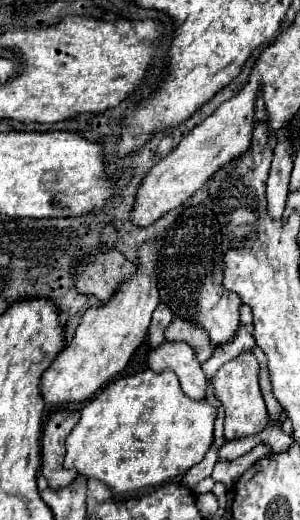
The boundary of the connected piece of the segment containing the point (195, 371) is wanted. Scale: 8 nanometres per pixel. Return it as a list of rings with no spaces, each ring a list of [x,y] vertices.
[[[166,341],[158,349],[152,349],[148,355],[148,365],[154,373],[162,373],[166,369],[174,371],[180,379],[182,391],[196,401],[204,399],[206,377],[202,367],[194,355],[194,351],[186,343],[170,343]]]

